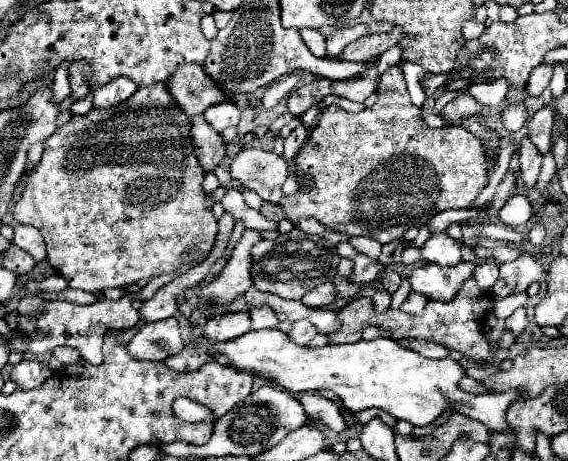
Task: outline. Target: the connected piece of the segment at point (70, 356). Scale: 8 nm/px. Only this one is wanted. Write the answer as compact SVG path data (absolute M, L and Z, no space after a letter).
M58 346L52 350L52 356L62 362L62 364L76 364L80 360L78 352L74 352L74 348L66 348L66 346Z

